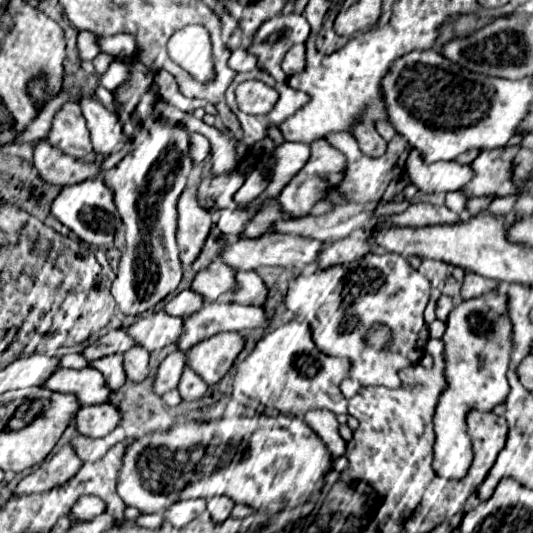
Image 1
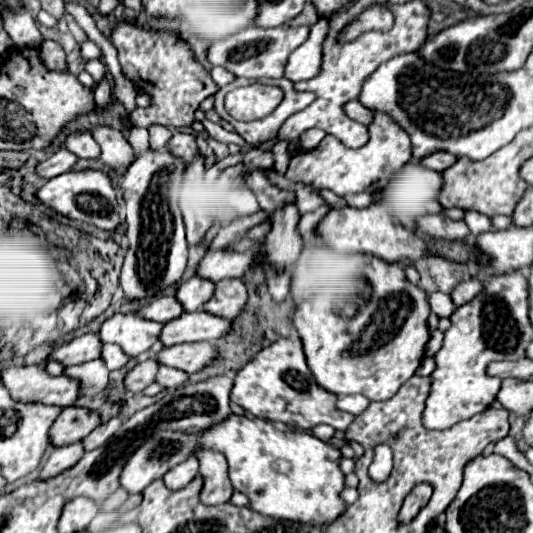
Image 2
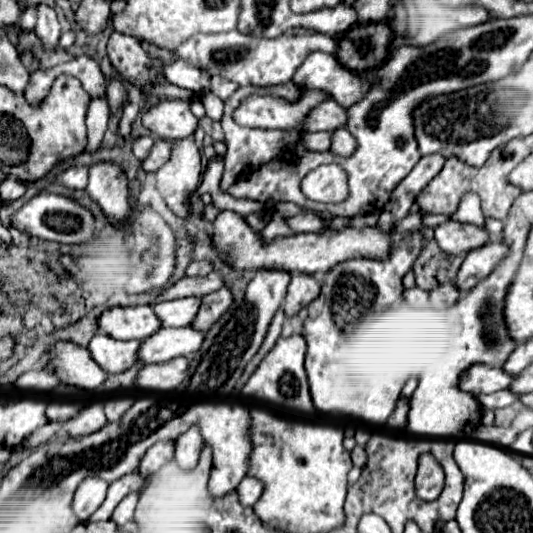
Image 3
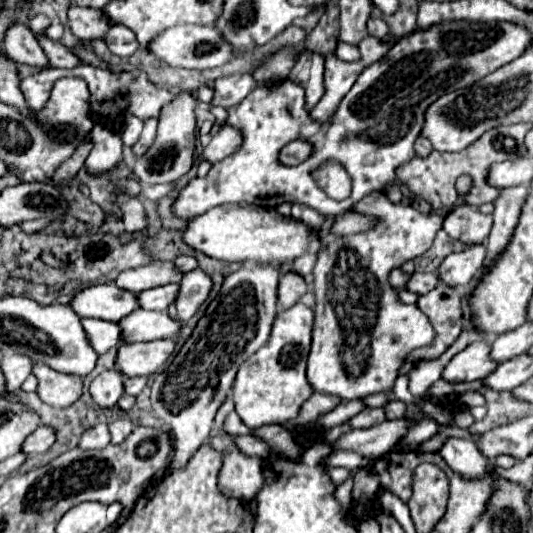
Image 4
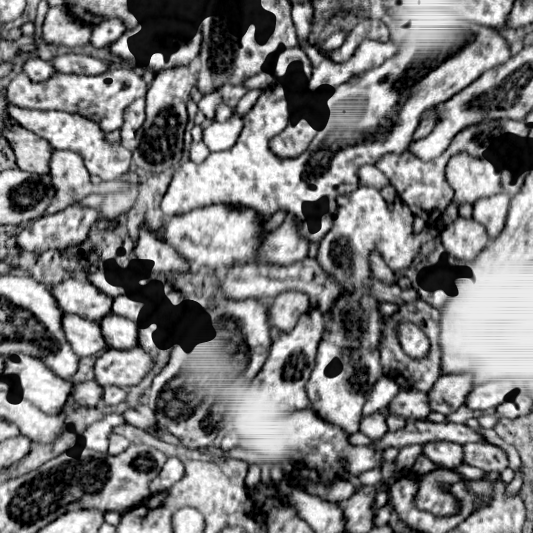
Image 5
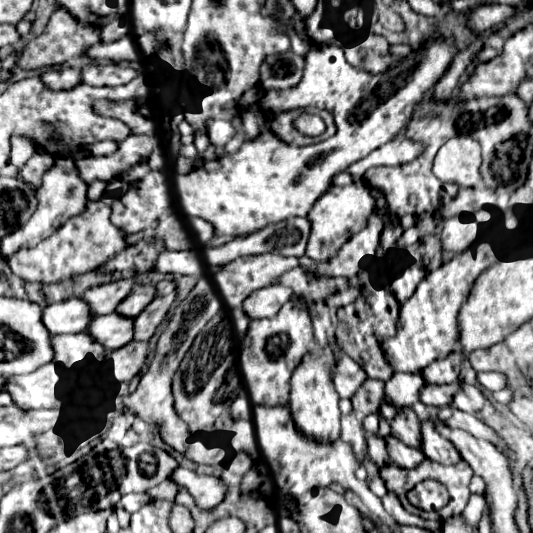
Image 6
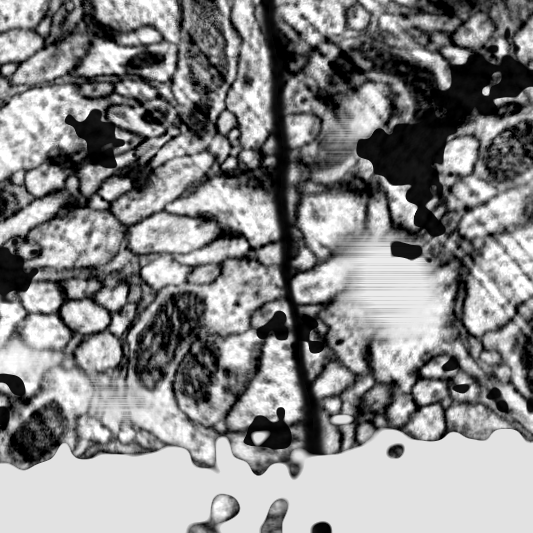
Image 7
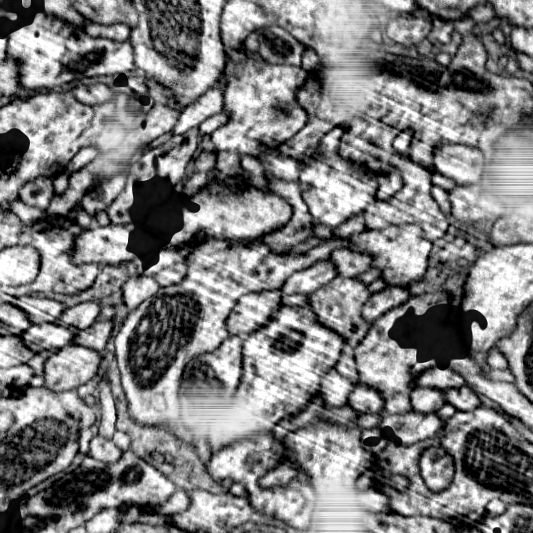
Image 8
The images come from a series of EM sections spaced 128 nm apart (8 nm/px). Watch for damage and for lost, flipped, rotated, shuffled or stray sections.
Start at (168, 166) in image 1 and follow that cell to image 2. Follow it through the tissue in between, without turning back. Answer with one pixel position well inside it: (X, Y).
(156, 232)

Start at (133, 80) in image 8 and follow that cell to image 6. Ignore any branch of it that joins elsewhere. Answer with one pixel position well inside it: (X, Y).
(97, 76)

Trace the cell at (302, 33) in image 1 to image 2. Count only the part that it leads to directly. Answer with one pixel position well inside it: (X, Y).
(257, 53)

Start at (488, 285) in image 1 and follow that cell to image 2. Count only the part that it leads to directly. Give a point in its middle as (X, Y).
(468, 291)

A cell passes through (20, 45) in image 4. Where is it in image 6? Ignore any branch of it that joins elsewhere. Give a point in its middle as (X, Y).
(55, 79)

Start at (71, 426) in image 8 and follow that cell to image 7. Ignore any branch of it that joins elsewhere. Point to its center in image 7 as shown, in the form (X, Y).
(37, 433)

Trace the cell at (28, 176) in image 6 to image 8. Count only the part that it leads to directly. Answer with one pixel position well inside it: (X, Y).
(38, 194)

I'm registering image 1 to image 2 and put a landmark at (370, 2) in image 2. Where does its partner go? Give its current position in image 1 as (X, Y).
(361, 1)

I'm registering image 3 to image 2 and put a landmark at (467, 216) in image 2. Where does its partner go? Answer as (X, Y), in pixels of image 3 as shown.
(475, 218)

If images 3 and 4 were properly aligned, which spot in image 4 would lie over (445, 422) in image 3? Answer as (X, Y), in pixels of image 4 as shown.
(447, 405)

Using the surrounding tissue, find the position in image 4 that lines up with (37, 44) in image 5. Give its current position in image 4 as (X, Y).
(51, 46)

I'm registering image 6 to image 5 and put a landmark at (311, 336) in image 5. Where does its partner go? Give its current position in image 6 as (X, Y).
(295, 323)

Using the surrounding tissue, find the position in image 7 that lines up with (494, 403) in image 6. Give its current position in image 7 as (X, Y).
(510, 387)

